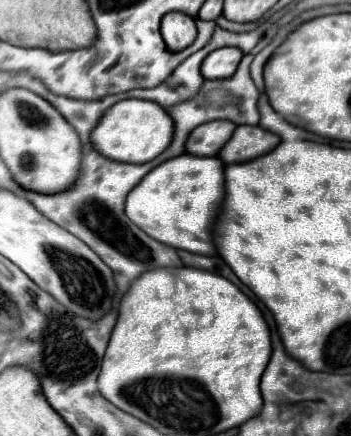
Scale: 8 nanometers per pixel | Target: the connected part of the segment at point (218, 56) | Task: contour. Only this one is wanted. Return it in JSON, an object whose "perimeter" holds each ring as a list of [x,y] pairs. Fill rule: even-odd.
{"perimeter":[[[233,46],[217,48],[203,60],[201,74],[203,74],[203,78],[209,78],[209,80],[231,78],[231,74],[237,70],[241,58],[243,58],[243,52],[239,48],[233,48]]]}

